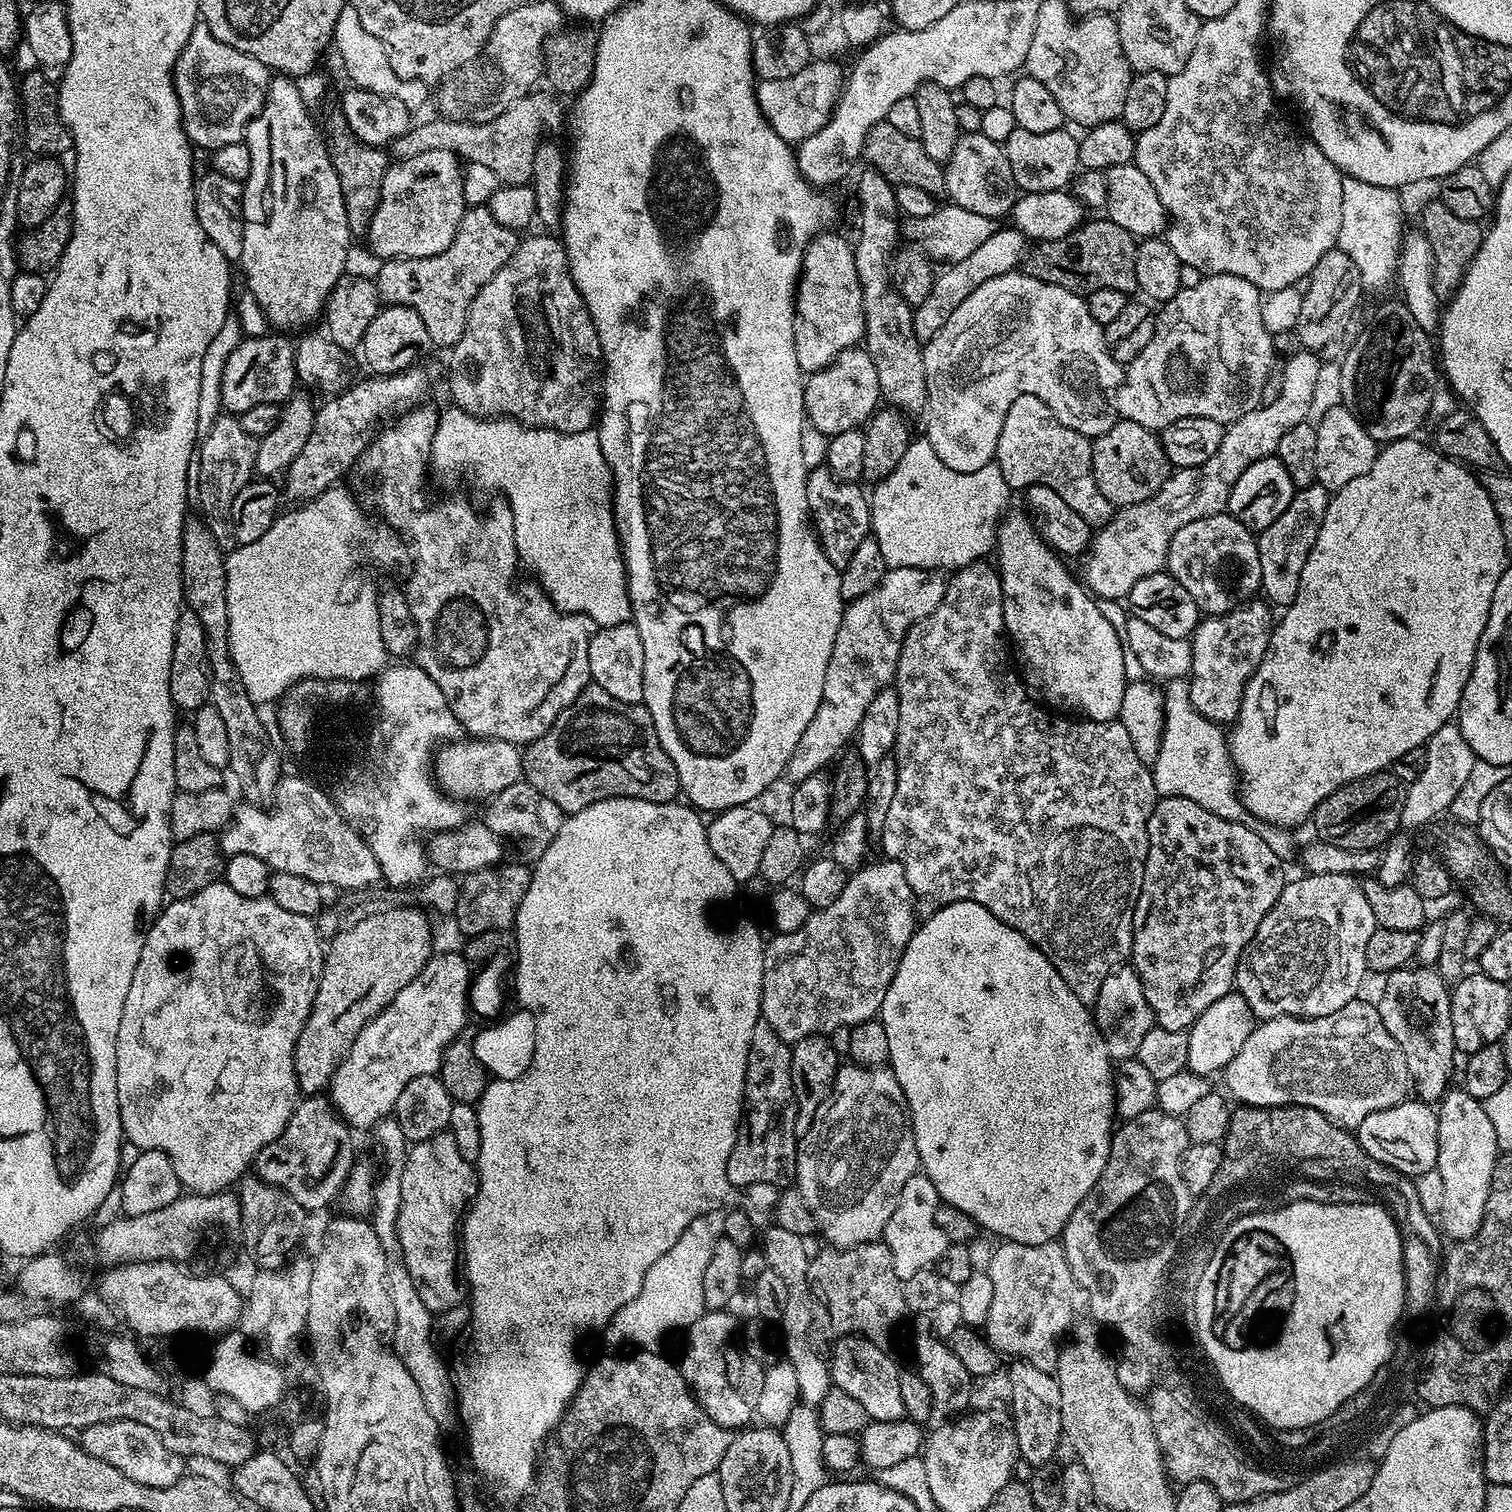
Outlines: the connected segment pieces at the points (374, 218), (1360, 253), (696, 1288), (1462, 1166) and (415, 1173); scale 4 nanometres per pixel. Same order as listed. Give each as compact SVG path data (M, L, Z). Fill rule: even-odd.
M427 150L424 154L417 154L413 157L397 159L389 163L386 174L382 178L380 187L380 204L376 207L376 212L371 216L370 223L366 229L366 240L372 243L372 252L380 256L381 261L386 260L413 260L414 258L426 258L427 256L437 256L446 251L454 242L456 231L460 228L460 223L466 211L466 172L460 169L462 160L450 150Z
M1344 177L1342 186L1342 223L1337 249L1350 256L1359 268L1364 287L1382 288L1397 273L1400 241L1403 239L1402 202L1397 189L1374 186L1360 179Z
M693 1226L685 1230L678 1239L646 1270L640 1293L626 1306L615 1312L607 1325L606 1333L614 1343L625 1340L648 1350L675 1328L695 1325L698 1313L704 1308L702 1280L707 1260L711 1256L714 1233L708 1228Z
M1449 1090L1438 1104L1438 1158L1435 1172L1442 1174L1442 1210L1439 1223L1444 1223L1442 1232L1448 1235L1452 1242L1468 1240L1475 1236L1486 1210L1486 1198L1490 1194L1490 1182L1494 1174L1494 1166L1498 1155L1498 1145L1494 1134L1494 1122L1486 1114L1483 1103L1473 1098L1469 1092L1463 1090Z
M450 1130L439 1132L428 1139L419 1140L409 1147L402 1172L402 1204L399 1206L396 1229L407 1272L410 1274L411 1280L415 1282L422 1302L433 1314L453 1309L458 1304L454 1296L450 1296L450 1290L446 1296L446 1286L444 1286L446 1284L446 1280L444 1280L444 1232L453 1232L460 1226L475 1182L475 1169L461 1154L457 1140Z

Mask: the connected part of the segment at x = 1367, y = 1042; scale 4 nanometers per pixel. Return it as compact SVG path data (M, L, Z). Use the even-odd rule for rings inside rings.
M1358 999L1351 1000L1342 1010L1322 1018L1302 1020L1298 1016L1279 1016L1257 1023L1250 1038L1242 1042L1242 1050L1229 1062L1222 1073L1228 1083L1227 1091L1241 1105L1274 1108L1280 1105L1312 1107L1326 1115L1345 1130L1355 1130L1370 1114L1398 1106L1409 1099L1413 1087L1406 1058L1394 1037L1383 1025L1379 1010Z

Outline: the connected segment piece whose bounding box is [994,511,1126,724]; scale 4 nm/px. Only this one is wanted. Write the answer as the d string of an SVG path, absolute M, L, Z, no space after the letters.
M1023 511L1011 512L1001 519L997 527L994 557L996 556L1000 585L1004 591L1004 631L1014 645L1015 655L1016 652L1020 655L1019 667L1022 669L1023 683L1033 693L1036 691L1037 697L1045 696L1052 704L1073 708L1076 711L1073 713L1081 717L1103 724L1115 721L1120 714L1122 694L1126 685L1124 675L1126 648L1122 643L1121 633L1108 621L1107 614L1099 608L1101 605L1093 599L1089 589L1085 585L1084 589L1068 573L1067 566L1063 564L1065 561L1052 545L1042 539L1033 521Z

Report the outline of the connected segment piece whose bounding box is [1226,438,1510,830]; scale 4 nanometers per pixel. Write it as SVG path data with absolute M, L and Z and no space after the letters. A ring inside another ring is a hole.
M1420 438L1393 440L1385 443L1376 453L1374 466L1370 466L1370 470L1366 470L1366 474L1362 474L1362 478L1354 478L1354 482L1346 482L1346 486L1342 486L1337 492L1331 493L1326 506L1326 518L1322 518L1322 526L1318 530L1318 538L1306 558L1306 566L1302 566L1302 578L1298 586L1298 594L1294 598L1294 602L1283 609L1284 617L1281 620L1279 617L1275 621L1266 654L1262 658L1260 665L1254 670L1252 677L1248 679L1240 712L1236 715L1235 721L1230 728L1232 733L1229 731L1226 736L1229 754L1238 773L1238 795L1243 800L1245 810L1267 824L1276 824L1279 828L1295 829L1295 824L1300 824L1303 820L1305 823L1319 804L1330 794L1334 794L1334 790L1338 790L1343 784L1348 784L1352 780L1360 780L1362 777L1369 776L1375 772L1391 769L1395 760L1402 758L1402 754L1406 754L1406 750L1425 747L1433 734L1443 724L1449 723L1457 715L1464 687L1468 679L1472 677L1472 667L1476 661L1476 651L1478 650L1478 642L1482 638L1482 630L1486 630L1486 618L1490 614L1490 602L1494 598L1494 590L1498 586L1498 578L1502 578L1505 567L1509 563L1508 556L1510 556L1510 550L1504 544L1502 526L1494 508L1494 502L1490 500L1490 494L1486 489L1480 485L1477 473L1469 470L1463 463L1448 459L1444 453L1435 447L1430 446L1430 448L1427 448L1420 441Z

